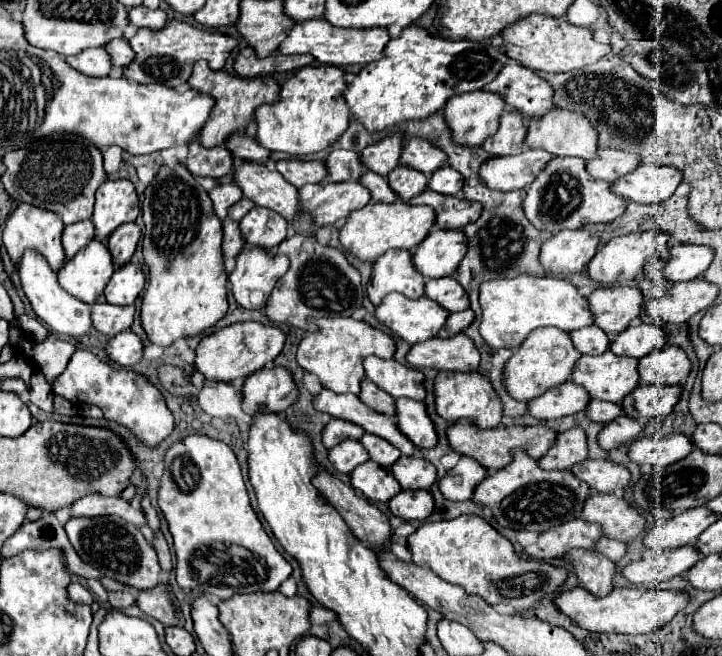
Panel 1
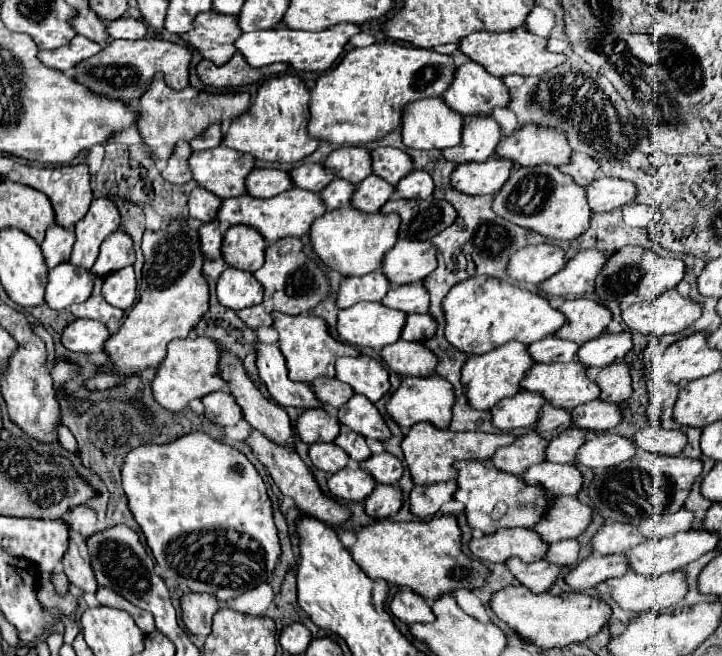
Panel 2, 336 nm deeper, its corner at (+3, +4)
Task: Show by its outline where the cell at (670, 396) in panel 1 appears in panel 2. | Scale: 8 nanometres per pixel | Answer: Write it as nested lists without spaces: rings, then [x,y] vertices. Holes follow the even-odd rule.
[[[594,399],[570,411],[574,417],[574,425],[592,431],[608,431],[614,429],[622,421],[622,407],[612,405],[610,401]]]

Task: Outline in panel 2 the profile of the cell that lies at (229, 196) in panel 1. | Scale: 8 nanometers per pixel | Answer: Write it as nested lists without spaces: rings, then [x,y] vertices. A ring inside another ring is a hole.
[[[196,187],[196,189],[190,193],[190,199],[188,199],[190,217],[200,219],[202,223],[216,219],[220,205],[222,205],[220,197],[216,197],[214,193],[208,193],[204,187]]]

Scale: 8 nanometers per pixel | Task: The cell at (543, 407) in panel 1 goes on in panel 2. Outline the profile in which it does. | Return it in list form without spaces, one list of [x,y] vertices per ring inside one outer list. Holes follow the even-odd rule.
[[[518,391],[514,397],[504,399],[492,407],[492,423],[500,431],[510,431],[518,427],[534,427],[540,419],[540,409],[546,405],[540,393]]]

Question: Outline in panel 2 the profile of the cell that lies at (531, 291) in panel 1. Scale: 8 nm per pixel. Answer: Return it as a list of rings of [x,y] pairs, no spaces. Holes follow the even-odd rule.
[[[476,275],[460,281],[444,297],[442,307],[446,315],[446,339],[450,345],[468,355],[488,353],[512,339],[530,345],[538,339],[554,335],[560,325],[564,325],[564,315],[558,309],[552,309],[546,297],[524,291],[496,277]]]

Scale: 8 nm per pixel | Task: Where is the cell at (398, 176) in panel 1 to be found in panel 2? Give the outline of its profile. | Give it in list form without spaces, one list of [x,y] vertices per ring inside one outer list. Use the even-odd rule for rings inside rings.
[[[372,173],[362,183],[358,183],[352,195],[352,205],[364,213],[376,213],[388,199],[394,197],[394,191],[394,185],[388,185],[388,181],[380,181],[380,177]]]

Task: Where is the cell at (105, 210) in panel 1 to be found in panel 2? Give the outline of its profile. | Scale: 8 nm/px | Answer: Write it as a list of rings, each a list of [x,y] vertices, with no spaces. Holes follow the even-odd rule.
[[[98,197],[92,201],[88,213],[76,225],[76,243],[70,257],[70,263],[90,269],[98,257],[102,241],[118,231],[120,211],[116,203],[108,197]]]

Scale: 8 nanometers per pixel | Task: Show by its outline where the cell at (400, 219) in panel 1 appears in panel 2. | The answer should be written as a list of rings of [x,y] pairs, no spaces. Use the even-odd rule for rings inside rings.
[[[348,205],[334,211],[326,211],[322,217],[318,217],[310,227],[310,241],[314,245],[316,255],[330,269],[340,271],[342,275],[366,275],[380,267],[388,249],[396,245],[398,227],[398,213],[360,213],[360,209],[352,209],[352,205]]]

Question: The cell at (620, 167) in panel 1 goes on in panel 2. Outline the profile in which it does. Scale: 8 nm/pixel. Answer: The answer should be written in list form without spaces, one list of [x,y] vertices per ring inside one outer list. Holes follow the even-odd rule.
[[[574,153],[572,155],[572,161],[564,167],[560,167],[564,173],[572,175],[572,179],[578,183],[578,185],[588,185],[596,179],[598,175],[598,169],[600,165],[596,165],[596,161],[592,161],[592,157],[584,155],[584,153]]]

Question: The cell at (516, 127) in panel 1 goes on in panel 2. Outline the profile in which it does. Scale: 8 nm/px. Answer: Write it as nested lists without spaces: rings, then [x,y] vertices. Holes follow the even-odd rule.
[[[464,117],[462,143],[444,149],[444,157],[454,163],[486,161],[496,155],[496,145],[502,139],[502,131],[492,117]]]

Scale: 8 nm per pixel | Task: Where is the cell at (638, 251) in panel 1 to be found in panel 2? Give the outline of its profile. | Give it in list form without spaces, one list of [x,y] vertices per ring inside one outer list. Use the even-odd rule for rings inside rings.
[[[584,249],[576,257],[572,257],[562,271],[552,275],[542,283],[542,291],[548,295],[574,295],[580,297],[588,289],[594,287],[596,277],[602,273],[608,253],[600,253],[598,249]]]

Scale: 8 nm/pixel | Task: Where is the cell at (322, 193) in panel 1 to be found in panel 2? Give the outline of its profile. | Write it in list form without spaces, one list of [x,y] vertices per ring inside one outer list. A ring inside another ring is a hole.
[[[294,187],[272,199],[258,199],[258,197],[250,197],[250,195],[224,199],[222,207],[218,211],[218,219],[224,227],[242,225],[242,223],[250,225],[250,227],[258,229],[268,243],[274,243],[286,235],[292,235],[292,237],[306,235],[312,227],[312,221],[324,213],[326,213],[326,209],[324,209],[324,201],[320,201],[320,193],[312,193],[312,191]]]

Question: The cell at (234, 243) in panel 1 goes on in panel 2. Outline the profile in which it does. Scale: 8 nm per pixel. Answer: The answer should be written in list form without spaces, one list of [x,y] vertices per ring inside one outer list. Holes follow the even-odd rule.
[[[210,221],[204,223],[200,229],[200,243],[202,243],[202,253],[208,259],[220,259],[222,257],[222,231],[220,231],[220,221]]]

